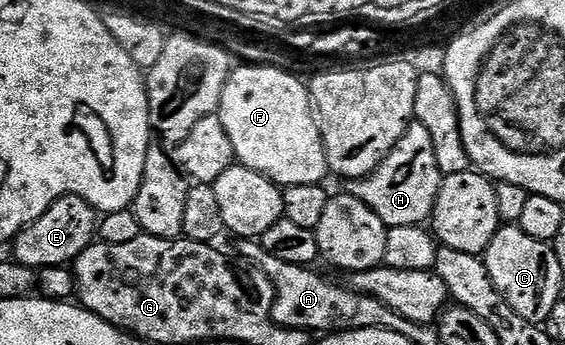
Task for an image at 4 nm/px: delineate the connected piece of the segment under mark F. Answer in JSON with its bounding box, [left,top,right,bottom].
[216,64,328,188]

